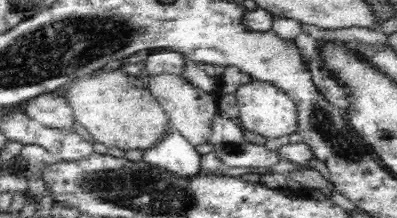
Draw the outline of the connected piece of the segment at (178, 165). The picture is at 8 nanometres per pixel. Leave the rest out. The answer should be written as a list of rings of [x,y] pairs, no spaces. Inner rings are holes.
[[[170,123],[166,133],[162,134],[151,148],[142,152],[143,160],[148,164],[174,172],[178,176],[193,176],[201,170],[201,154],[196,150],[196,146]]]

